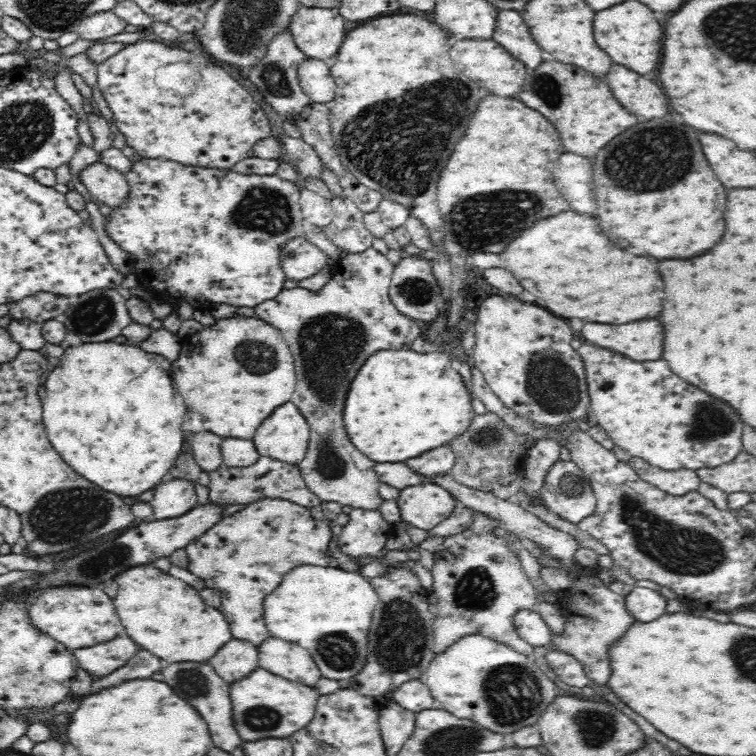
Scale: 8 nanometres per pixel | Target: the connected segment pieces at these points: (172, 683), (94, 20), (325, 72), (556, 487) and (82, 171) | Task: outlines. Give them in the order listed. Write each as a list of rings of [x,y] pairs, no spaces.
[[[177,662],[170,666],[162,668],[164,682],[172,688],[176,696],[180,696],[186,704],[190,704],[200,718],[208,724],[212,742],[216,748],[224,752],[232,752],[240,746],[242,738],[234,726],[234,706],[232,706],[232,697],[230,696],[230,686],[216,674],[216,671],[208,664],[198,664],[198,662]]]
[[[112,10],[90,14],[76,27],[76,32],[82,40],[97,42],[124,32],[125,26]]]
[[[306,58],[297,68],[297,77],[299,80],[299,85],[301,89],[304,91],[304,94],[309,98],[312,103],[325,103],[332,98],[334,98],[334,92],[336,92],[336,82],[334,82],[334,78],[330,74],[330,65],[322,62],[318,59],[310,59]]]
[[[560,461],[552,466],[540,498],[550,512],[556,512],[561,519],[576,525],[592,516],[597,509],[595,493],[574,461]]]
[[[98,160],[81,166],[75,177],[92,199],[107,205],[114,206],[127,195],[123,173]]]

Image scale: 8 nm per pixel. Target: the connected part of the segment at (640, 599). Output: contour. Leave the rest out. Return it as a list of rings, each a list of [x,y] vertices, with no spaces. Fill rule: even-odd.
[[[634,587],[624,597],[627,613],[635,622],[645,625],[665,614],[667,595],[645,587]]]

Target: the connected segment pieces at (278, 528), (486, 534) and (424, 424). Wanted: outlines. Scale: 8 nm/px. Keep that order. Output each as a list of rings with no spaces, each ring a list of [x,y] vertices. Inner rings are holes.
[[[263,498],[247,504],[230,516],[221,517],[196,541],[188,543],[185,546],[188,560],[185,569],[200,578],[206,587],[219,591],[222,614],[230,623],[234,638],[260,644],[270,637],[264,620],[264,600],[278,588],[283,576],[298,566],[330,567],[336,562],[337,557],[330,549],[333,537],[329,528],[325,519],[315,520],[307,508],[279,498]]]
[[[471,509],[471,518],[467,526],[458,531],[458,534],[444,540],[445,550],[435,554],[435,564],[431,569],[433,576],[432,592],[438,598],[435,606],[437,615],[433,618],[435,654],[448,650],[454,646],[458,640],[470,634],[479,634],[496,642],[507,646],[510,650],[523,654],[533,659],[535,646],[525,641],[516,631],[514,626],[514,616],[517,612],[526,609],[534,609],[538,602],[537,591],[528,578],[520,554],[512,548],[510,541],[503,537],[496,536],[496,530],[502,528],[501,523],[490,515]]]
[[[380,350],[366,360],[346,400],[348,432],[370,460],[404,462],[430,450],[451,446],[475,418],[474,398],[462,374],[443,352]]]

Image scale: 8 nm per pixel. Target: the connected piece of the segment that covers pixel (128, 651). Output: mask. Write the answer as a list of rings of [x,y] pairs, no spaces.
[[[115,634],[104,642],[70,651],[75,656],[77,665],[82,666],[91,675],[102,676],[125,666],[138,652],[138,648],[130,642],[128,635]]]

